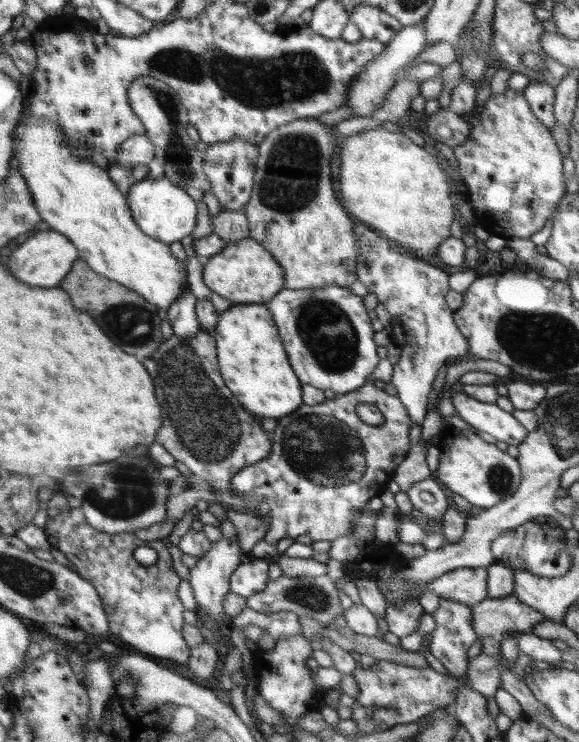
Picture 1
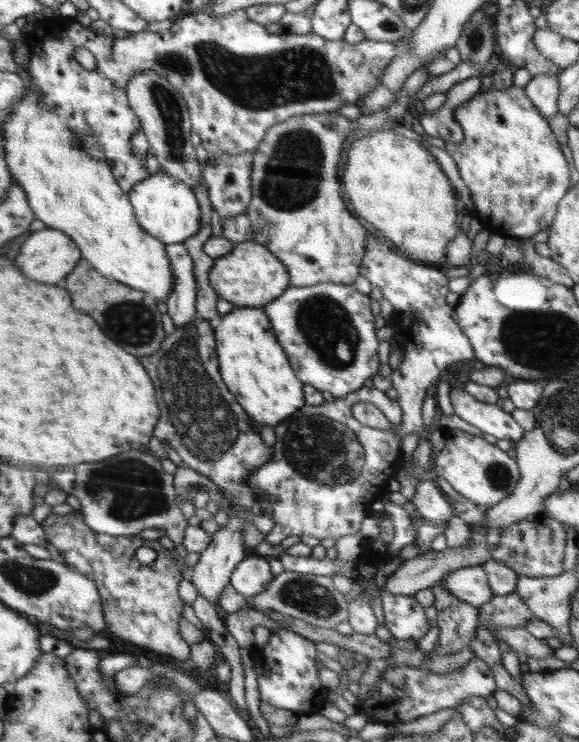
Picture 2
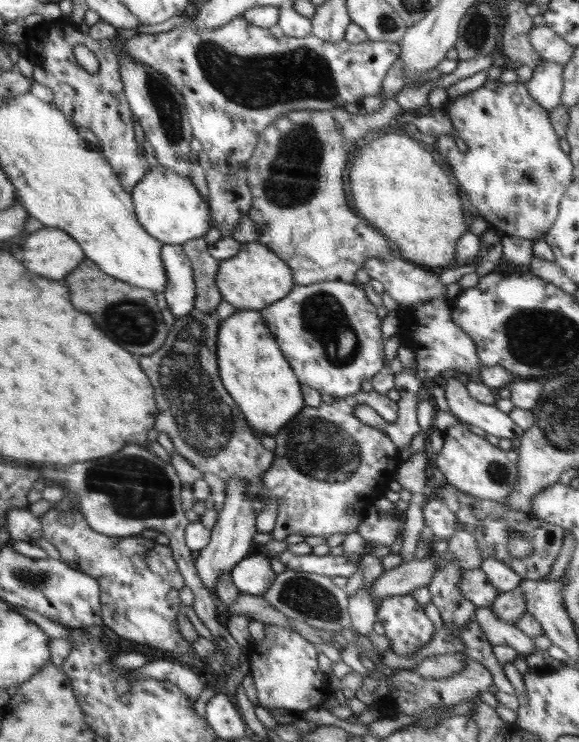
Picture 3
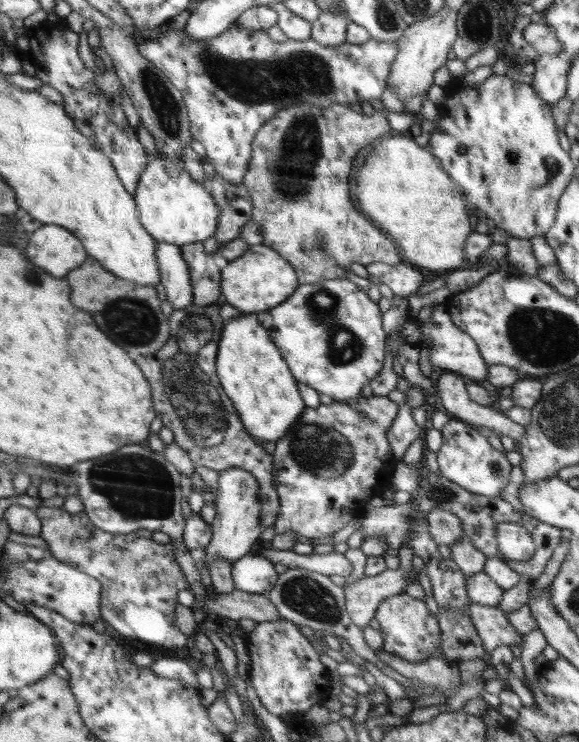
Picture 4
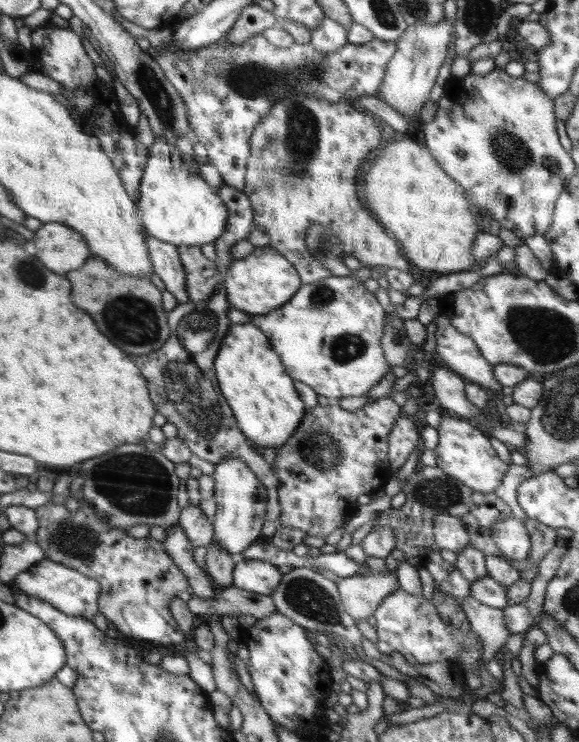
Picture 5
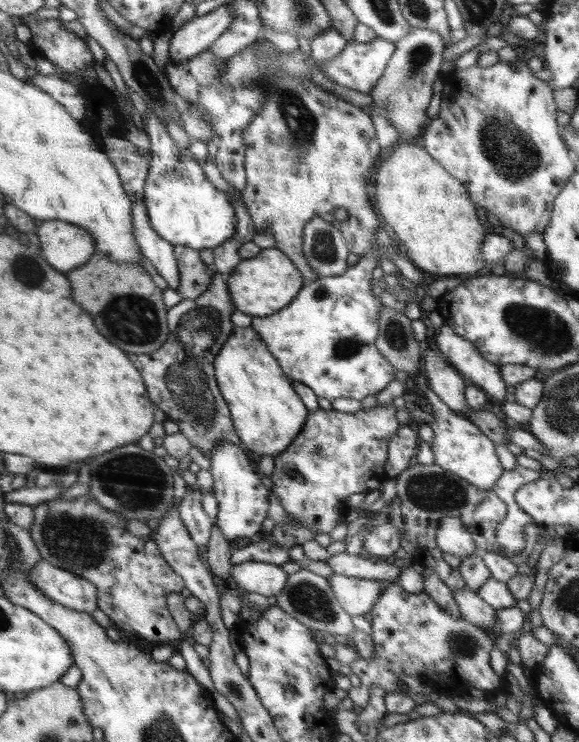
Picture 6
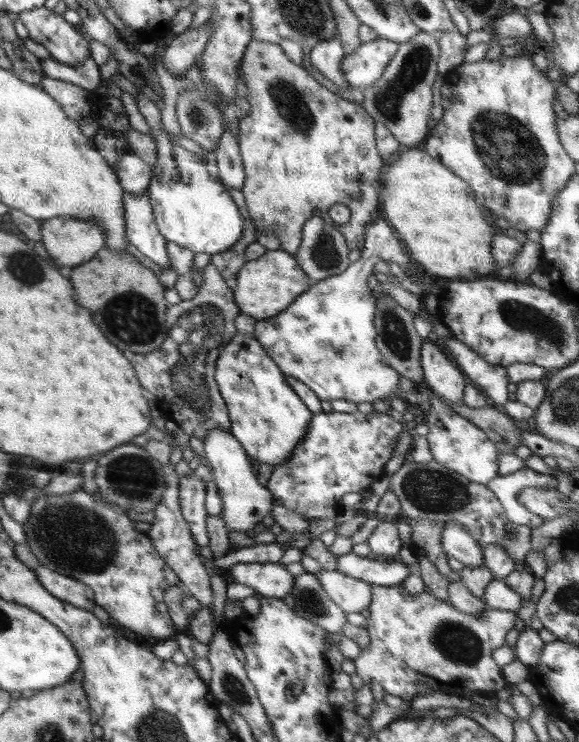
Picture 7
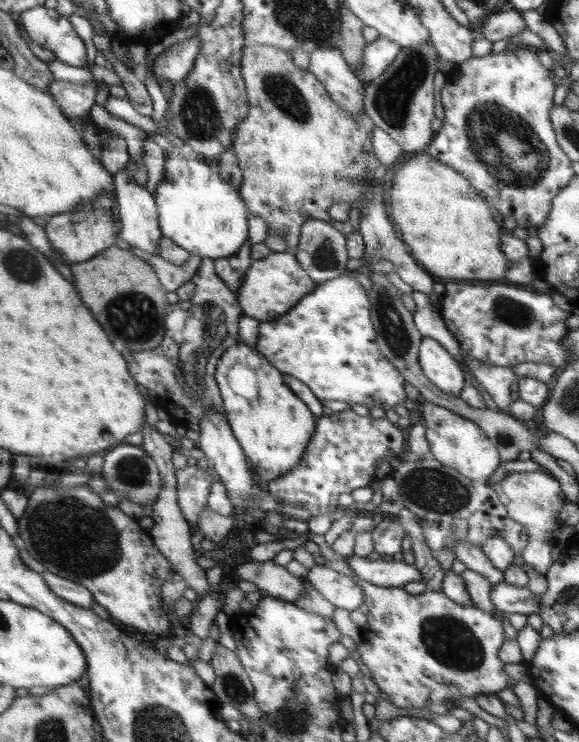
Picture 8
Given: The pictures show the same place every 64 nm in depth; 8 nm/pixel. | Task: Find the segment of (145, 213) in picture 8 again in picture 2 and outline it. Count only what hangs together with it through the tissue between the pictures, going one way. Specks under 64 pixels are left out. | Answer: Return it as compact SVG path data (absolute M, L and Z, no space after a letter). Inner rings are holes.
M183 243L166 245L166 256L170 260L170 268L174 270L174 290L170 291L166 301L167 313L171 316L175 328L178 329L196 322L197 282L193 260Z

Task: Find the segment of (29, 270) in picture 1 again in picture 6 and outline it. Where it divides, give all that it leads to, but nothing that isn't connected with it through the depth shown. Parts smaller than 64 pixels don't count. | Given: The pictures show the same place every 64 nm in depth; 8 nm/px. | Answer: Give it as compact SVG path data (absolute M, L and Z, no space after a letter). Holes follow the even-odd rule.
M43 221L36 234L40 240L40 253L46 262L63 274L81 267L96 253L92 233L66 221Z

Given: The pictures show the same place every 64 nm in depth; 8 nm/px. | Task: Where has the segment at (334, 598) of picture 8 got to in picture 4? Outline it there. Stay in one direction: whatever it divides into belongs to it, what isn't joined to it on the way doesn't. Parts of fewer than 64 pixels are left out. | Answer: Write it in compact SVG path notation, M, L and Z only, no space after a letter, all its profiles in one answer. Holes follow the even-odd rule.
M413 567L410 573L387 569L378 576L366 576L342 586L345 609L352 622L363 630L375 615L375 609L386 598L405 593L409 582L419 582L419 572Z

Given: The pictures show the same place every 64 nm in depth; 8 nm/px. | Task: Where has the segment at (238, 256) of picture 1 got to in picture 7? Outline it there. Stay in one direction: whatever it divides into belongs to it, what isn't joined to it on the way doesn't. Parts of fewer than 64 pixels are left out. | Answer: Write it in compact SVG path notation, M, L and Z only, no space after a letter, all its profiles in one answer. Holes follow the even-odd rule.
M280 249L266 250L266 254L262 254L260 258L247 261L230 284L239 310L257 320L266 320L287 310L296 297L311 287L312 282L297 260L290 253Z

